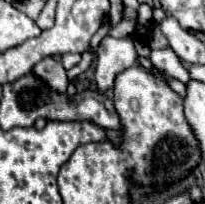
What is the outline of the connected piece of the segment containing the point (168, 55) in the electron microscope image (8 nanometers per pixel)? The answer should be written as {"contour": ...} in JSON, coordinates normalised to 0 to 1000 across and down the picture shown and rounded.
{"contour":[[[795,235],[795,245],[737,245],[737,275],[727,284],[756,284],[756,333],[785,333],[795,353],[815,353],[824,373],[883,392],[912,412],[922,392],[922,353],[912,333],[893,324],[893,304],[873,294],[873,275],[844,255],[844,235]]]}

